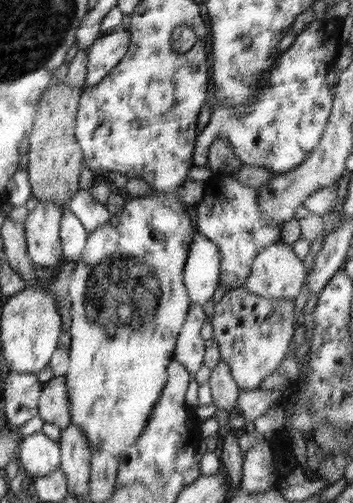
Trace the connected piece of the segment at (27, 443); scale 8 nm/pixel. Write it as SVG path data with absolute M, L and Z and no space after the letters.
M42 431L23 437L17 461L19 467L34 478L51 473L60 467L59 441L51 440Z

